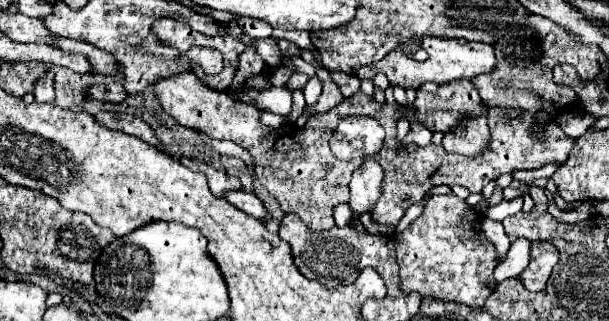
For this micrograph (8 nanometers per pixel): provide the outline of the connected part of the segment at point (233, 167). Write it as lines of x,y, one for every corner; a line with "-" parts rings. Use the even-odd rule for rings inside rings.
222,156
222,164
224,164
228,176
236,176
236,178
240,178
240,182
242,182
242,190
246,190
246,192
248,192
248,190
254,192
254,184
252,184
252,176
250,176
250,172
248,172
248,166
246,166
240,158

